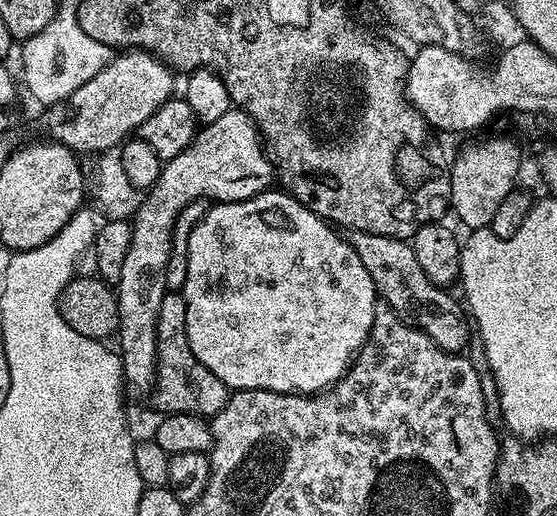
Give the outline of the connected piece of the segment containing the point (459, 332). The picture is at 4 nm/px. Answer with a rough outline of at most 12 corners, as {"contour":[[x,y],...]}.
{"contour":[[350,231],[378,297],[443,350],[466,351],[460,299],[410,241]]}

